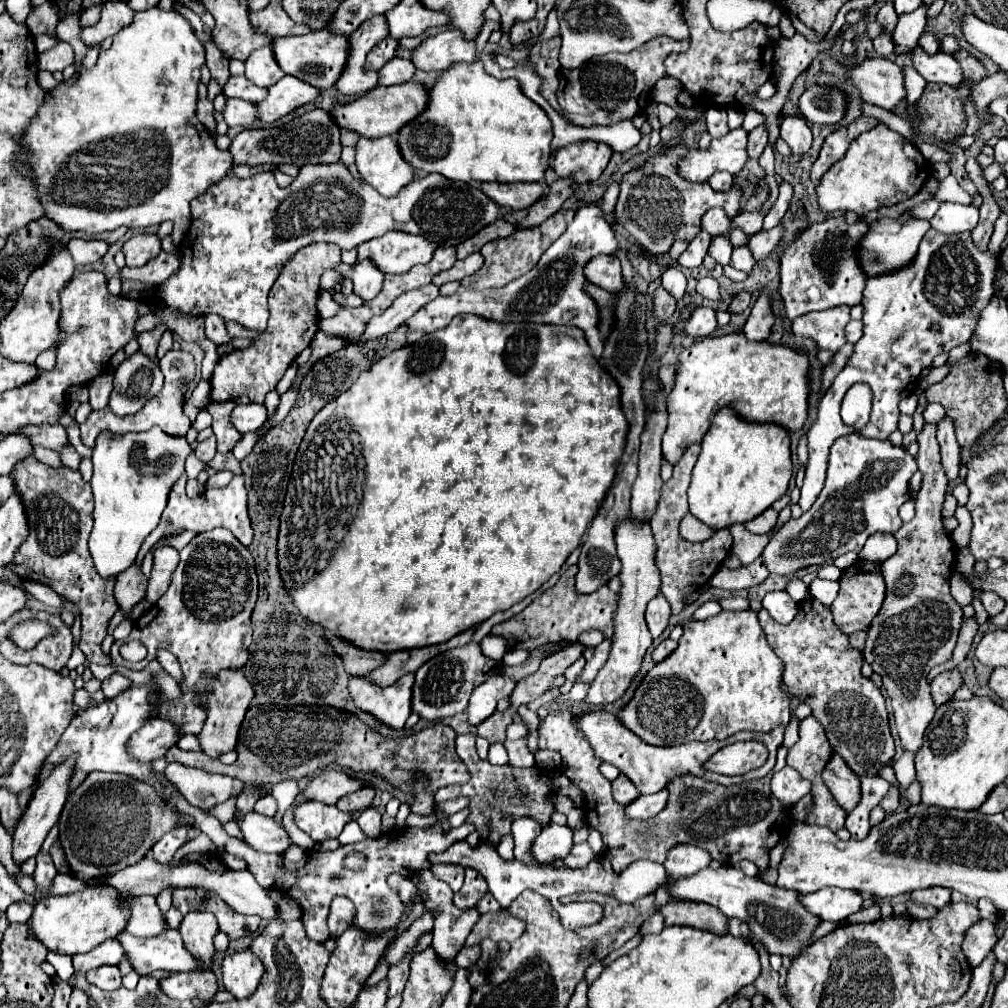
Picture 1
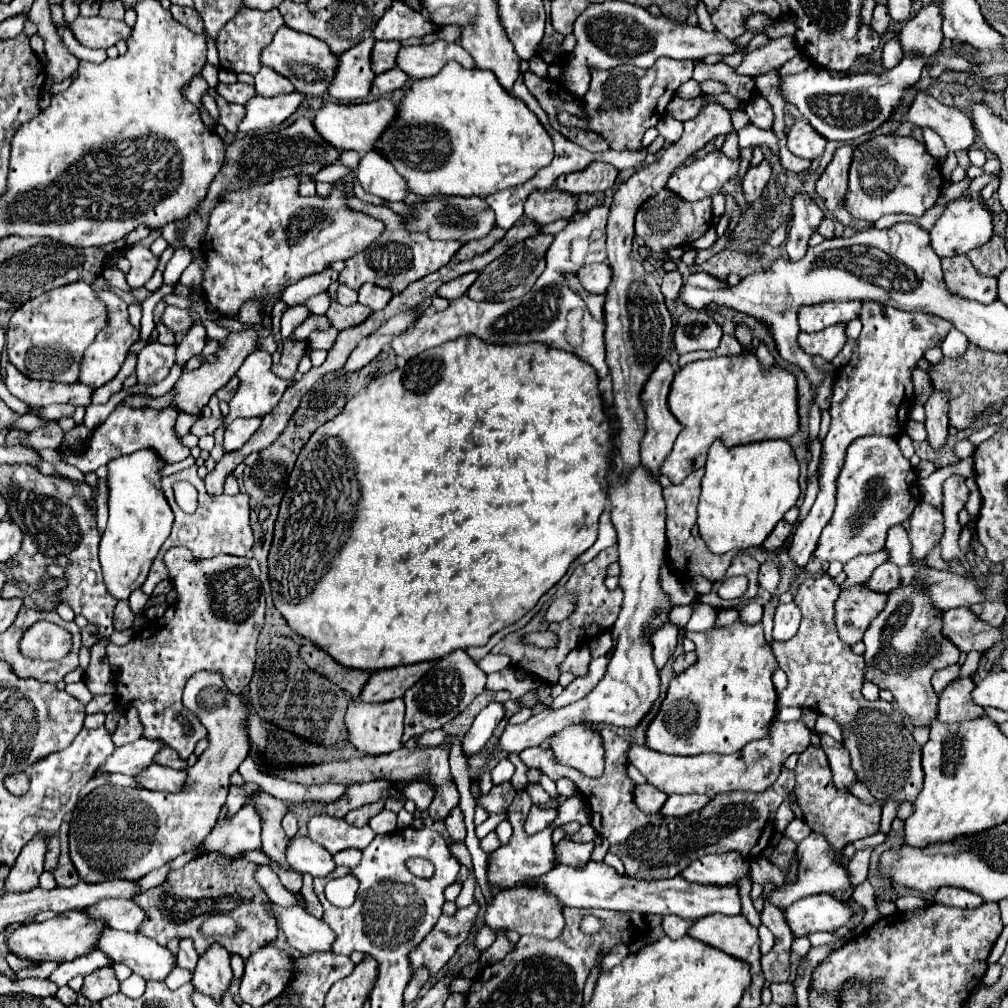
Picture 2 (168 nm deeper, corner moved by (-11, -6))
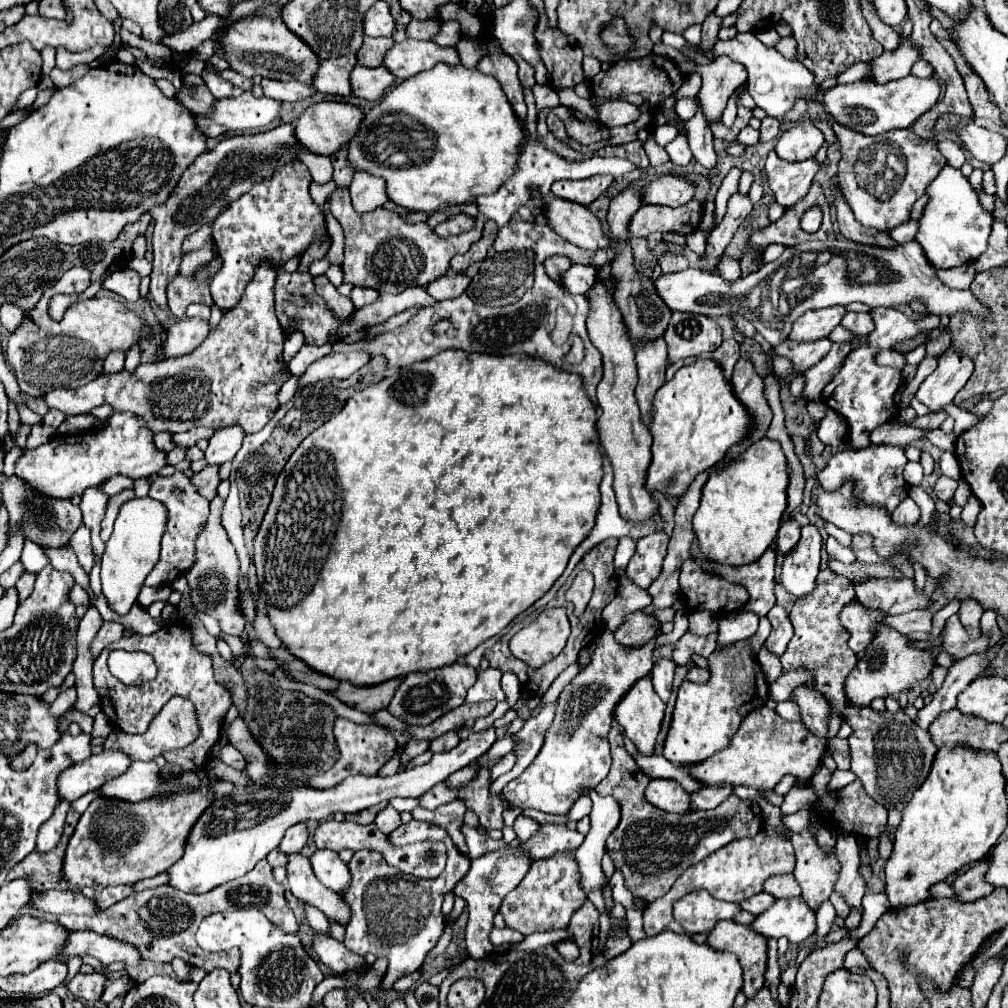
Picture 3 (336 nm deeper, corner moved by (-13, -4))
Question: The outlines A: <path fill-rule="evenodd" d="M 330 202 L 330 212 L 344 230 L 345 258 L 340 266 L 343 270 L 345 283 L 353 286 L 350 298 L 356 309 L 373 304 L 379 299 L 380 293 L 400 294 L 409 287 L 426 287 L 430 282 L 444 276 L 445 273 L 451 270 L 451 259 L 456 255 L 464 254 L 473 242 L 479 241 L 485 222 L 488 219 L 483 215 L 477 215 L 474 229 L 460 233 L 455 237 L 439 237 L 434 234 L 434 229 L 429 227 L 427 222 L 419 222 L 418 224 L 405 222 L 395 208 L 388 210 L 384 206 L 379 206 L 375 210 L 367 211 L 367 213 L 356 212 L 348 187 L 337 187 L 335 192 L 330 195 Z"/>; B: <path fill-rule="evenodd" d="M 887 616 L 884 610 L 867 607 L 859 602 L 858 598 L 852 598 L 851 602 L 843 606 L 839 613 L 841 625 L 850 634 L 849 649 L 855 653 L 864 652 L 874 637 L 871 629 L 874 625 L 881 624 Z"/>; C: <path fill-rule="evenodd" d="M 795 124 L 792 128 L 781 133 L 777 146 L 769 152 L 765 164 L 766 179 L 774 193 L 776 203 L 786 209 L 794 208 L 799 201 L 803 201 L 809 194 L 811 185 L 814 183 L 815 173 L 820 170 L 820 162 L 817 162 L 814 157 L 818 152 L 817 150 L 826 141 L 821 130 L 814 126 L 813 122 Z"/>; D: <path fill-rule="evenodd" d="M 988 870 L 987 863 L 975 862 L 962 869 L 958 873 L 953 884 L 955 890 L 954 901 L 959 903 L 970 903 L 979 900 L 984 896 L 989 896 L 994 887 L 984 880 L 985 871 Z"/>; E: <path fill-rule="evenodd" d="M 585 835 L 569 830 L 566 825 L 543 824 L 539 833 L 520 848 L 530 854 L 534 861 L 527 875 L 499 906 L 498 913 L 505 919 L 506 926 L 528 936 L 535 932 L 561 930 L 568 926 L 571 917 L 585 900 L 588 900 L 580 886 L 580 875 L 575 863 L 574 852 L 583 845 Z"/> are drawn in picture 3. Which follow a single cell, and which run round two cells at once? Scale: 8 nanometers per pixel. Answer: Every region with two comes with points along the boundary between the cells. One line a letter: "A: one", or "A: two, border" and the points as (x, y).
A: two, border (353, 287), (359, 285), (374, 287), (380, 292)
B: one
C: two, border (774, 148), (774, 151), (780, 157), (788, 161), (813, 158)
D: one
E: two, border (573, 853), (557, 852), (549, 857), (542, 857), (534, 861)

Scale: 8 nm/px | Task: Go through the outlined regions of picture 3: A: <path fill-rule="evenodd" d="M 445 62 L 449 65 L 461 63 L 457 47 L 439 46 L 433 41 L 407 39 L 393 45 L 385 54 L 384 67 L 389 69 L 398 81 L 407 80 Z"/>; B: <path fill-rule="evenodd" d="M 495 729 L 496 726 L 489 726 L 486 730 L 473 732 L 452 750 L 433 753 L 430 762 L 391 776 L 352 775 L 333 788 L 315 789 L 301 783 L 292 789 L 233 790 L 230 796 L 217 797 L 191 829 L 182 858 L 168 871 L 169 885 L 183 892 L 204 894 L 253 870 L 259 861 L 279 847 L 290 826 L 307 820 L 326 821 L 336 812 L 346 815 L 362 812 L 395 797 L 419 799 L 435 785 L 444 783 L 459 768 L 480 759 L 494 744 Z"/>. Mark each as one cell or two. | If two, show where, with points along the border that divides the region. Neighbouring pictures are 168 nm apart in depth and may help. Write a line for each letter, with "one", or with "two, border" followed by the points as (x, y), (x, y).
A: one
B: one

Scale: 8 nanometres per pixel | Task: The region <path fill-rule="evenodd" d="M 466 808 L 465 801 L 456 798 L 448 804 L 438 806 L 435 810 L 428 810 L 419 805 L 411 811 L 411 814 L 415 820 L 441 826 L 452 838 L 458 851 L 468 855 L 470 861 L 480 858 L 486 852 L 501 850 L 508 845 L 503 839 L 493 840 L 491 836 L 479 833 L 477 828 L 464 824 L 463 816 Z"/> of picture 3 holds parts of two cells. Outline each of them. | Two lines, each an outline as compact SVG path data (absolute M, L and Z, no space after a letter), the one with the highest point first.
M456 798L448 804L438 806L435 810L428 810L419 805L411 811L411 814L415 820L441 826L452 838L458 851L461 851L463 855L468 855L468 848L461 832L466 808L465 801L462 798Z
M462 824L461 832L466 848L468 848L468 858L470 861L480 858L480 856L483 856L486 852L501 850L501 848L508 845L505 840L493 840L491 836L481 834L477 831L477 828L472 828L467 824Z

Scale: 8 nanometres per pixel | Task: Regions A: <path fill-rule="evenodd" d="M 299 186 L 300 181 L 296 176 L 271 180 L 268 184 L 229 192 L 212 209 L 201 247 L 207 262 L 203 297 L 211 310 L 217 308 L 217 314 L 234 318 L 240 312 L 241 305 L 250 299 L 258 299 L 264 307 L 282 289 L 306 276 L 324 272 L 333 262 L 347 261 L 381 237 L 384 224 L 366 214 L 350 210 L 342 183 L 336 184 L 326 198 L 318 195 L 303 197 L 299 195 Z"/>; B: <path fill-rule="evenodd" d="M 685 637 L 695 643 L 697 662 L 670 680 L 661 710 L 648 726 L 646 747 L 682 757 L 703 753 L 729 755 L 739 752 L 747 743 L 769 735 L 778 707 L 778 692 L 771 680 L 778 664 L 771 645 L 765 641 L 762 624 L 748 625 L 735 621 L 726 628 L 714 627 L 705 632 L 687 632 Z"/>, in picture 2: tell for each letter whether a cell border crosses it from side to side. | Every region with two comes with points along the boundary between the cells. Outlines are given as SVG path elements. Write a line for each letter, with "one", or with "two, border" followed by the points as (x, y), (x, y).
A: one
B: one

